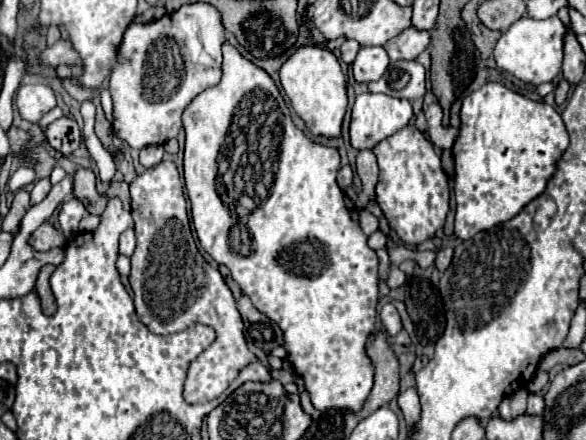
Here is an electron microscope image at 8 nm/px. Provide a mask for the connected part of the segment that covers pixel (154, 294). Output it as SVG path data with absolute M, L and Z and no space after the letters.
M159 162L157 166L149 168L145 174L137 176L131 182L131 212L135 220L135 234L137 234L137 248L131 256L131 288L133 288L133 300L139 314L139 320L155 334L165 332L181 332L187 326L199 322L205 326L211 326L217 334L215 342L209 346L207 354L199 354L197 364L189 366L185 390L183 396L189 404L205 404L209 400L215 400L221 396L229 384L239 376L241 368L257 362L259 358L247 348L245 336L243 336L243 322L235 306L235 298L231 290L227 288L221 272L199 254L191 228L189 228L189 216L187 216L187 202L183 192L183 182L179 178L177 166L173 162Z

